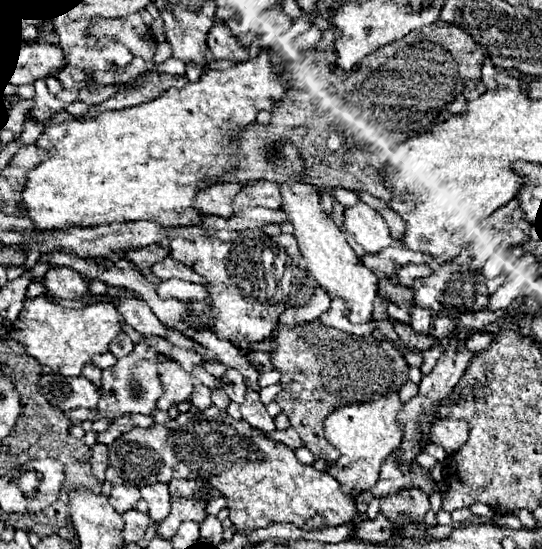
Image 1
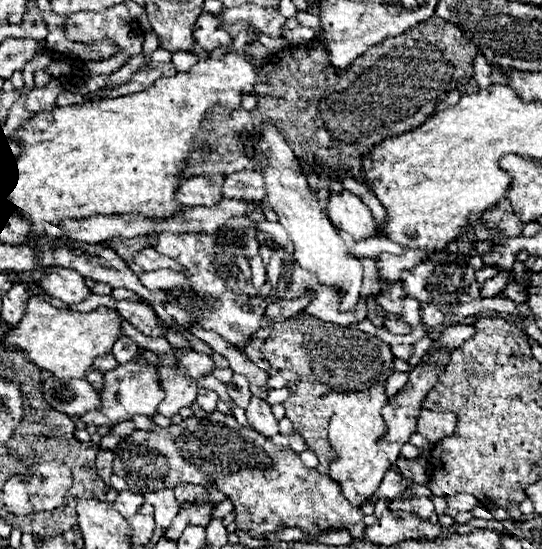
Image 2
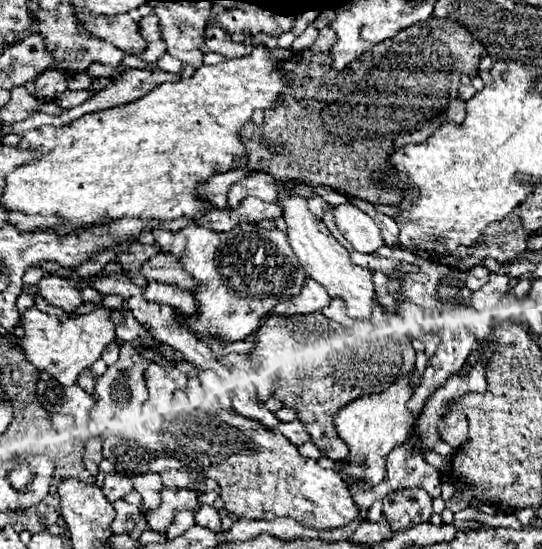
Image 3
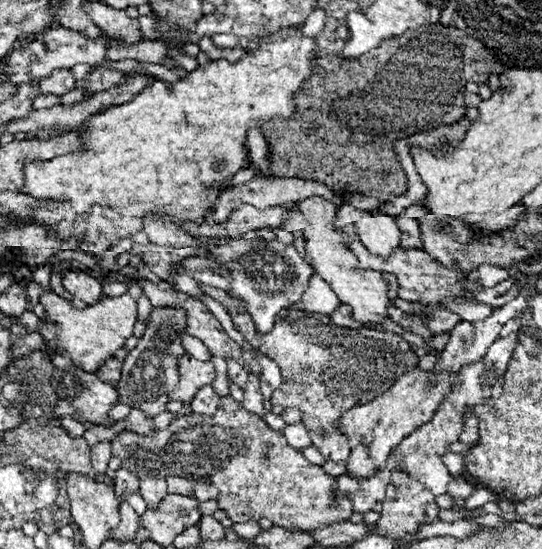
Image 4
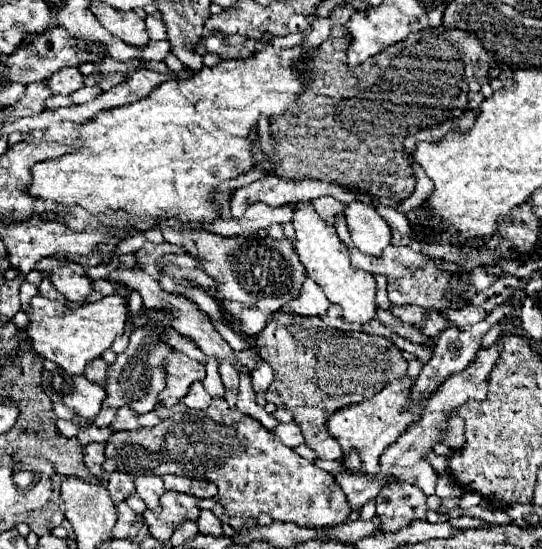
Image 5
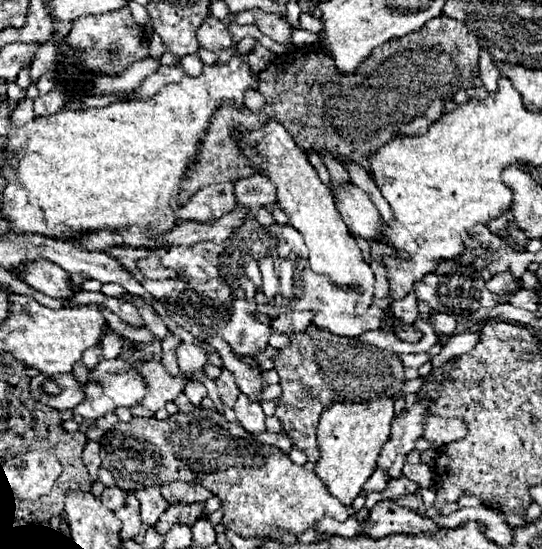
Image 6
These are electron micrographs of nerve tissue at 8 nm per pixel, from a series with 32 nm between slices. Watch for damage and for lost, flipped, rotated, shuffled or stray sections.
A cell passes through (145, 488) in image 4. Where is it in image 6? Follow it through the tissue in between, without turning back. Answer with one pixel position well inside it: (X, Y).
(152, 502)

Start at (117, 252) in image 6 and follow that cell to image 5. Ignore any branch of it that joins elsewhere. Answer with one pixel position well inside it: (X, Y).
(148, 258)

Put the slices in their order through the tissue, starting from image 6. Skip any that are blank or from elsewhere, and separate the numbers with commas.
6, 2, 1, 3, 5, 4

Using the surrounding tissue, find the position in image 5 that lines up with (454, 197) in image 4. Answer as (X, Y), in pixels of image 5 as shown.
(465, 195)

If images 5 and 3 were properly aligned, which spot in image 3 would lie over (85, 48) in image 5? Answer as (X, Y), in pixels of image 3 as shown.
(71, 53)

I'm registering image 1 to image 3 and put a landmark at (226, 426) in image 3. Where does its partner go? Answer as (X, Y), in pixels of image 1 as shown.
(233, 431)

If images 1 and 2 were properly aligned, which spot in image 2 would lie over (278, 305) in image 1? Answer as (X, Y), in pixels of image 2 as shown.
(265, 295)

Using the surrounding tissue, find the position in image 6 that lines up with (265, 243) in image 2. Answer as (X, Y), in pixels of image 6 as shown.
(277, 249)

